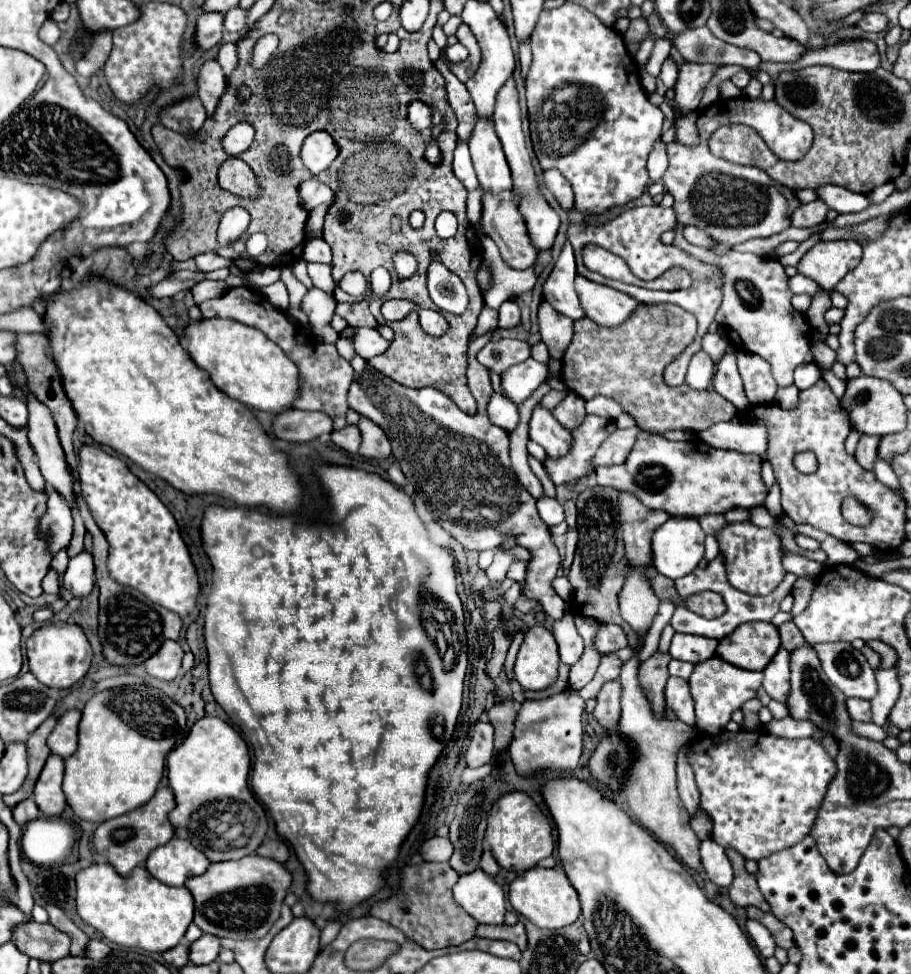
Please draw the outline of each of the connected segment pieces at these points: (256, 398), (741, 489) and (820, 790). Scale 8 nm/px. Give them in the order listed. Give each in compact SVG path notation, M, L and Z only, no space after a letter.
M200 319L200 321L190 321L184 327L184 347L188 349L188 353L192 355L192 359L196 361L198 367L202 367L204 371L208 371L210 379L214 381L214 385L224 391L226 395L230 395L232 399L260 409L260 411L270 411L270 413L282 413L286 411L296 395L298 395L298 369L296 365L284 355L284 351L280 351L280 347L270 341L260 329L244 325L240 321L232 321L232 319Z
M640 431L632 451L622 465L598 467L596 479L602 487L634 493L646 507L668 511L672 517L700 517L728 509L750 509L762 505L768 489L760 475L762 459L738 451L710 449L704 443L678 443L662 435Z
M768 731L696 735L688 761L702 795L700 807L712 819L712 839L754 861L792 847L810 833L828 783L836 777L836 761L820 741L784 739Z

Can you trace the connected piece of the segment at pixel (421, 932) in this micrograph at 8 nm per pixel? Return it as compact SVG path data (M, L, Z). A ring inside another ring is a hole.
M420 863L406 865L400 869L400 889L396 895L386 901L378 901L370 907L370 915L380 917L382 921L398 927L406 939L412 939L424 949L444 949L452 945L460 945L474 937L478 927L476 919L472 919L452 897L452 887L458 881L458 873L452 871L448 863Z

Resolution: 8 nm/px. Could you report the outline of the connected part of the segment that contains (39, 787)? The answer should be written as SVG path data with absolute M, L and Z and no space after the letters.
M50 755L34 787L34 801L38 809L48 817L60 815L66 807L66 797L62 791L62 775L64 775L64 759L60 755Z

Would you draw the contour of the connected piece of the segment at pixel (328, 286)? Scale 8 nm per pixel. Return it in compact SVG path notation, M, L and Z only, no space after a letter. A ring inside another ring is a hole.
M308 263L308 275L314 287L326 292L333 292L336 282L332 279L331 265L324 263Z

